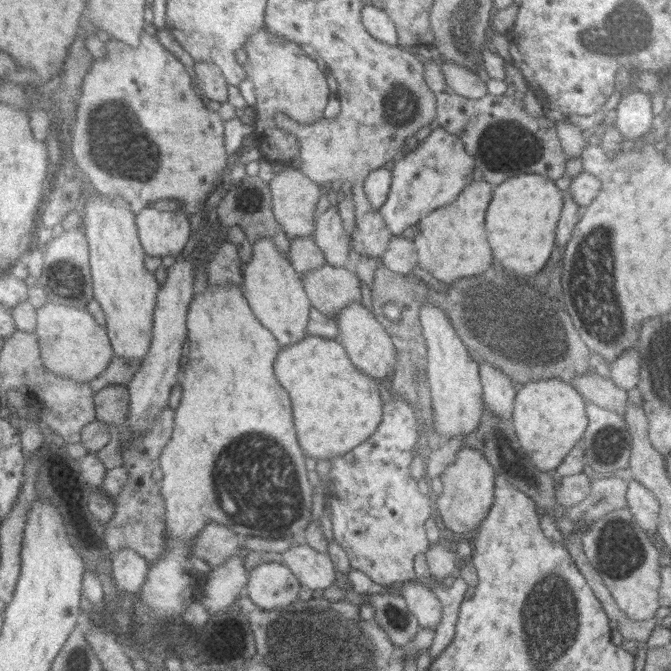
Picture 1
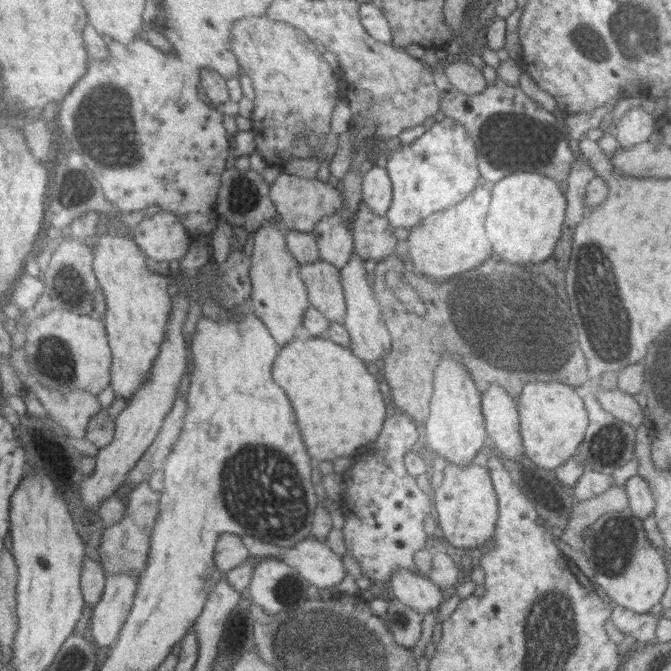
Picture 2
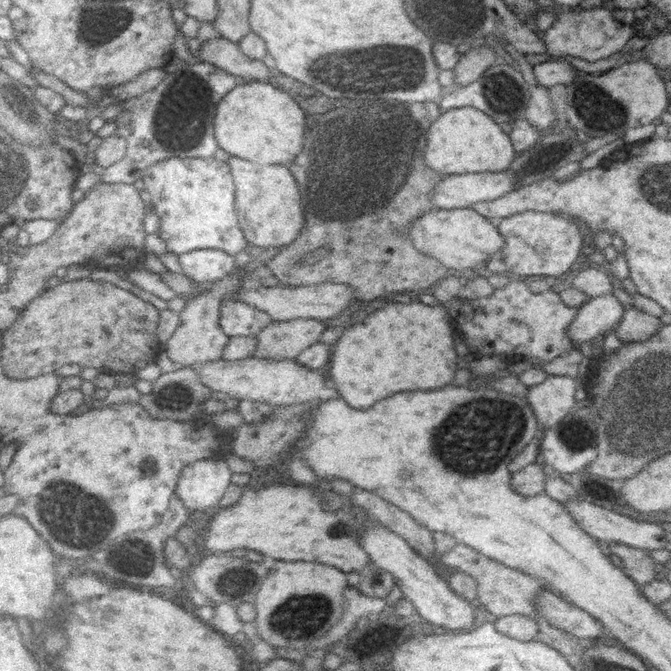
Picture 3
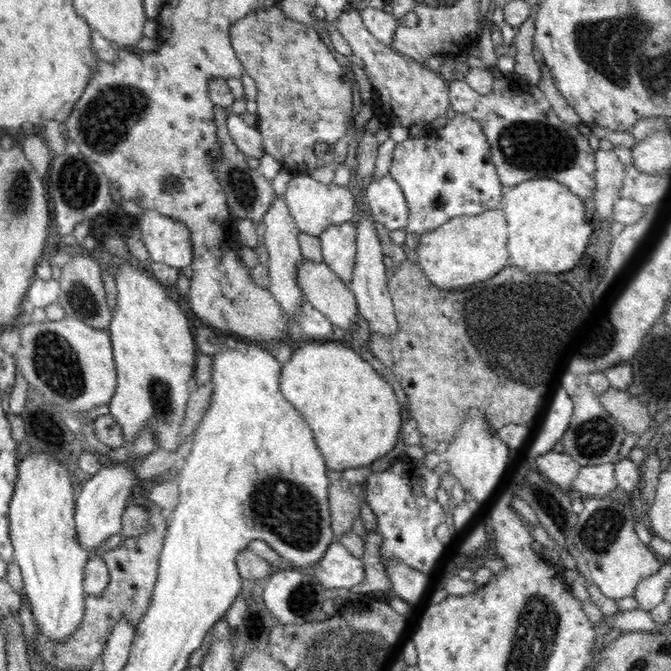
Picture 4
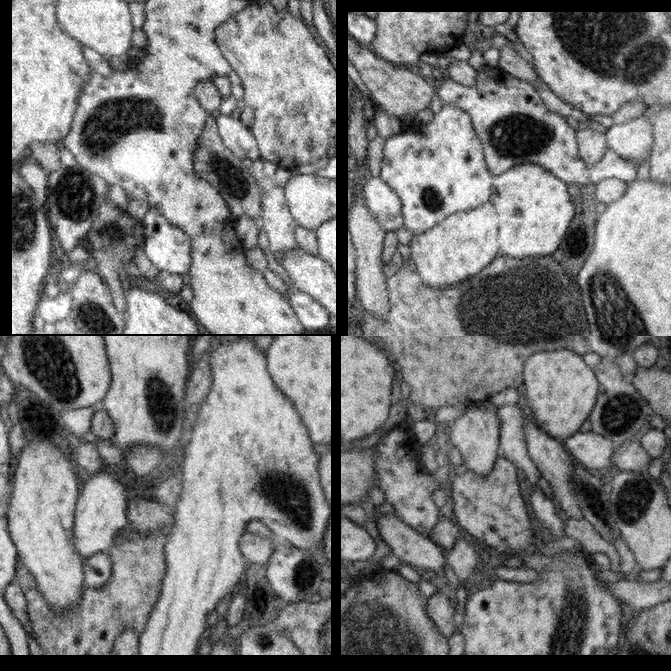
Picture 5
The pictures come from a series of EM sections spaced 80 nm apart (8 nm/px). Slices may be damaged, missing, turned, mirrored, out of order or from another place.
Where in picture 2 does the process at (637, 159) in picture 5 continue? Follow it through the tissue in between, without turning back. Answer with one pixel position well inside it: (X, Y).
(636, 127)

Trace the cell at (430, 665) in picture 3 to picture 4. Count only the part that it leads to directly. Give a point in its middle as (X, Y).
(41, 517)

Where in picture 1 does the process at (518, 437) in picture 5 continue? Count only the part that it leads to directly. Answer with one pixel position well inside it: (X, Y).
(534, 624)

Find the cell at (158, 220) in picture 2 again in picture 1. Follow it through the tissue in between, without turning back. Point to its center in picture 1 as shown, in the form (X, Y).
(161, 233)

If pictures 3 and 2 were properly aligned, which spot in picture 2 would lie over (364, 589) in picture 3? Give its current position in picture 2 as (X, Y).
(94, 418)

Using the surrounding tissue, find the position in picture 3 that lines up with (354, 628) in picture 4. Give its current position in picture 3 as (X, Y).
(612, 393)

